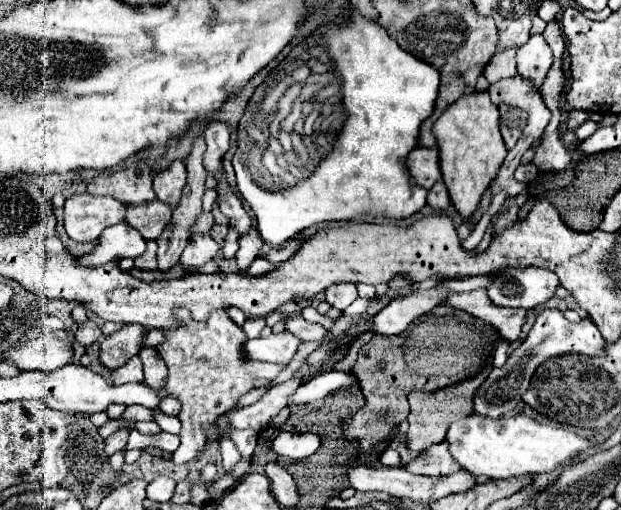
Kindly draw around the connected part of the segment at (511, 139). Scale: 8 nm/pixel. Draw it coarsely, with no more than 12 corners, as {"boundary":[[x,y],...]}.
{"boundary":[[499,106],[501,134],[511,150],[527,116],[521,108]]}

